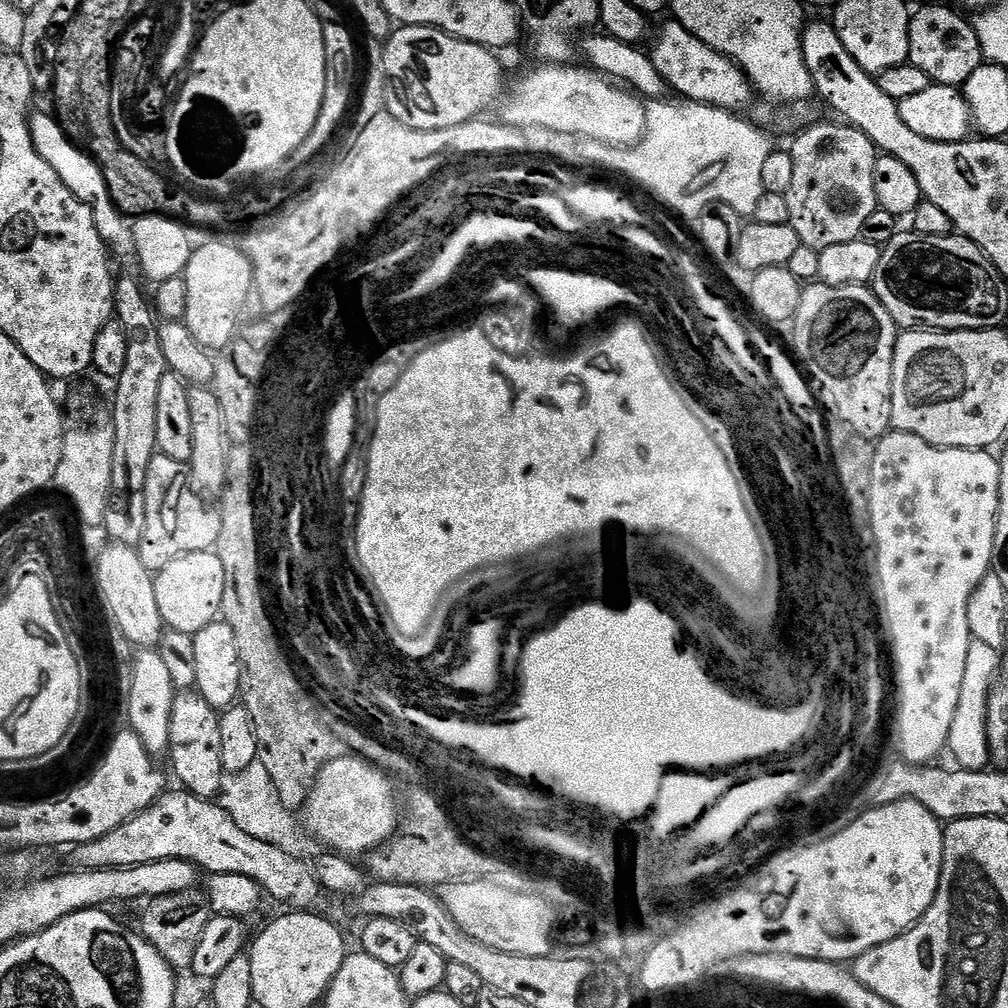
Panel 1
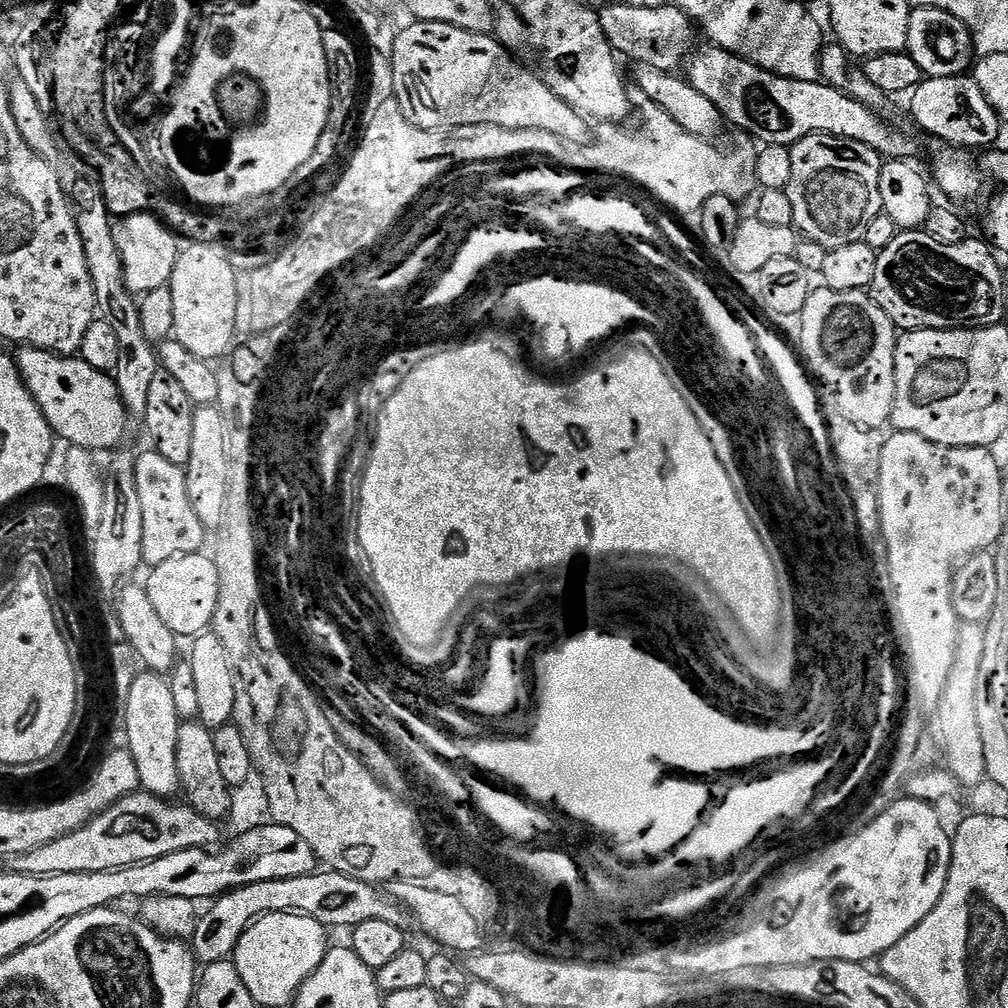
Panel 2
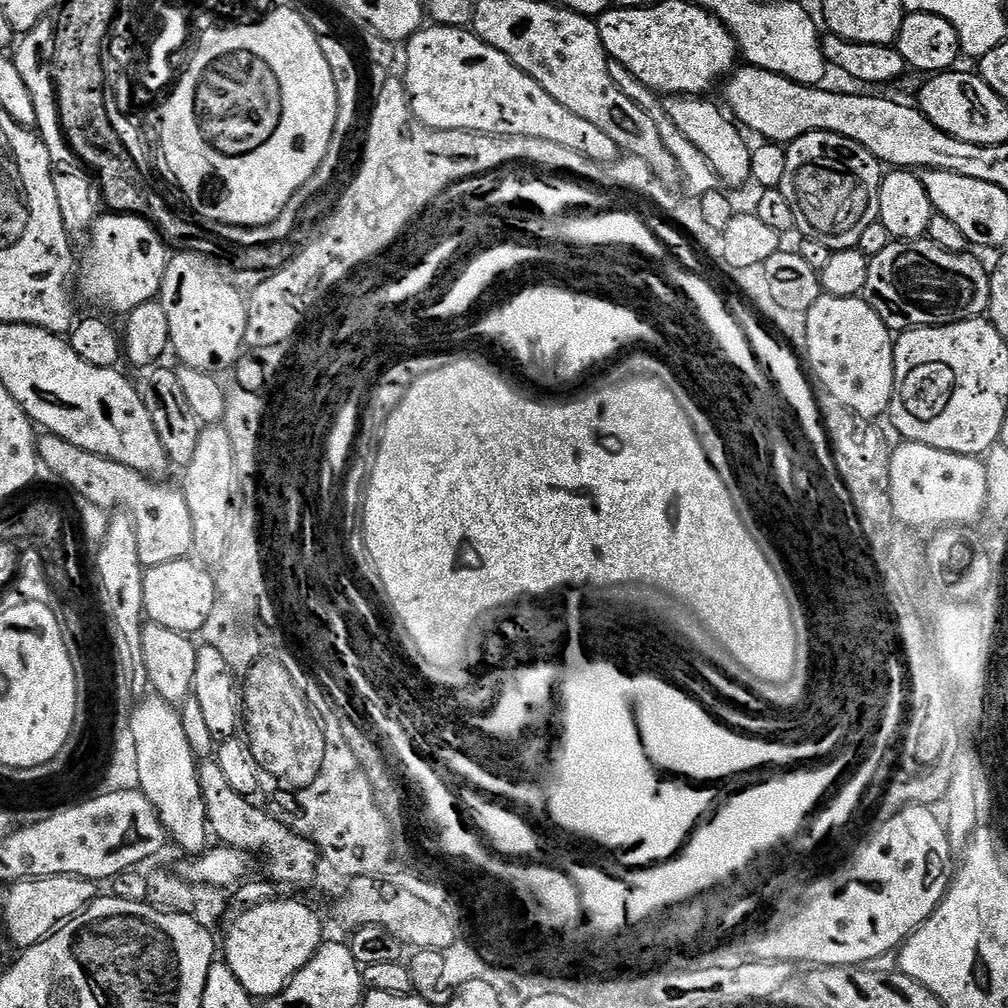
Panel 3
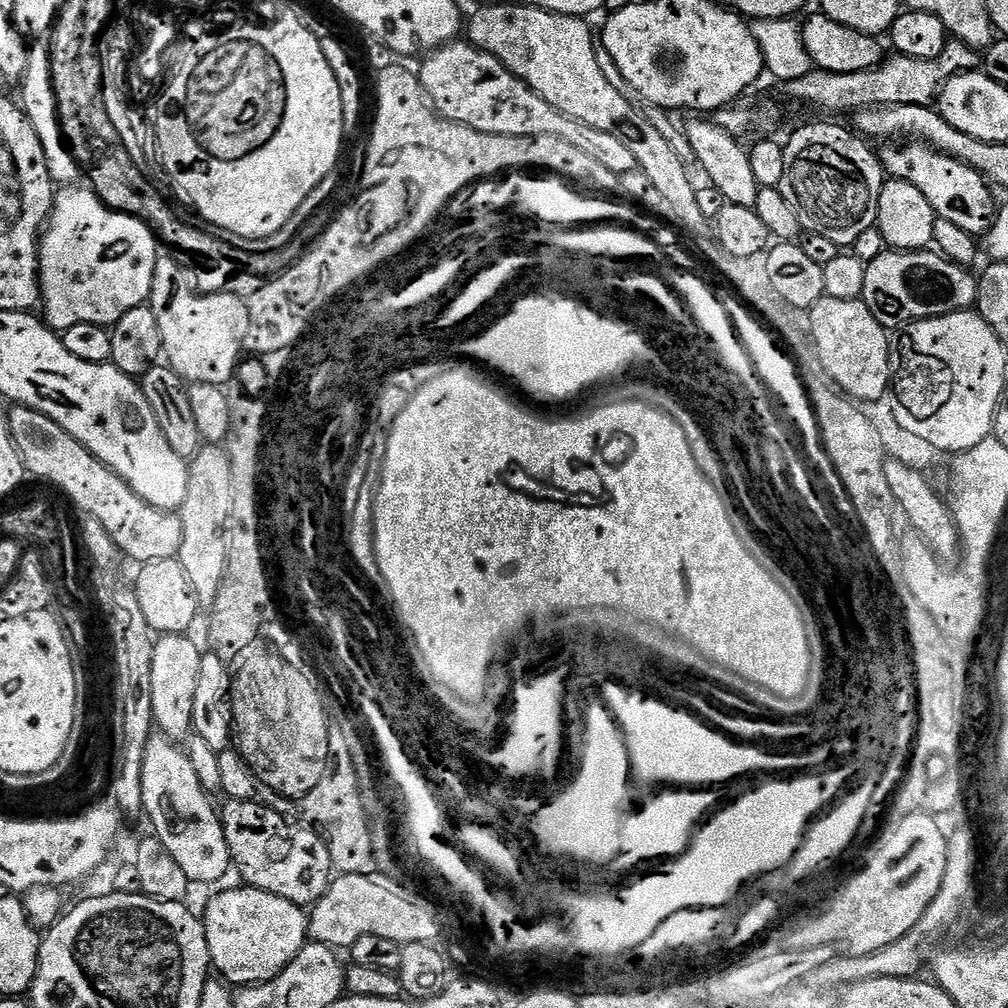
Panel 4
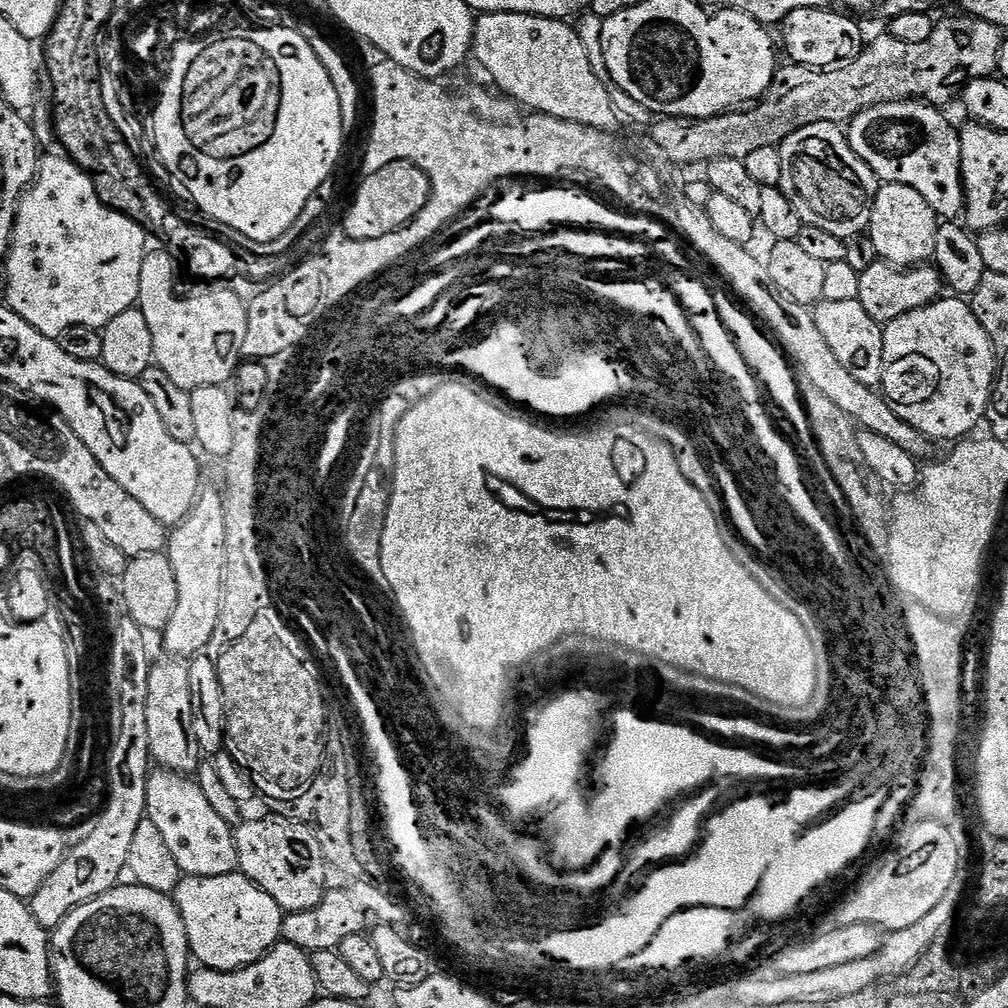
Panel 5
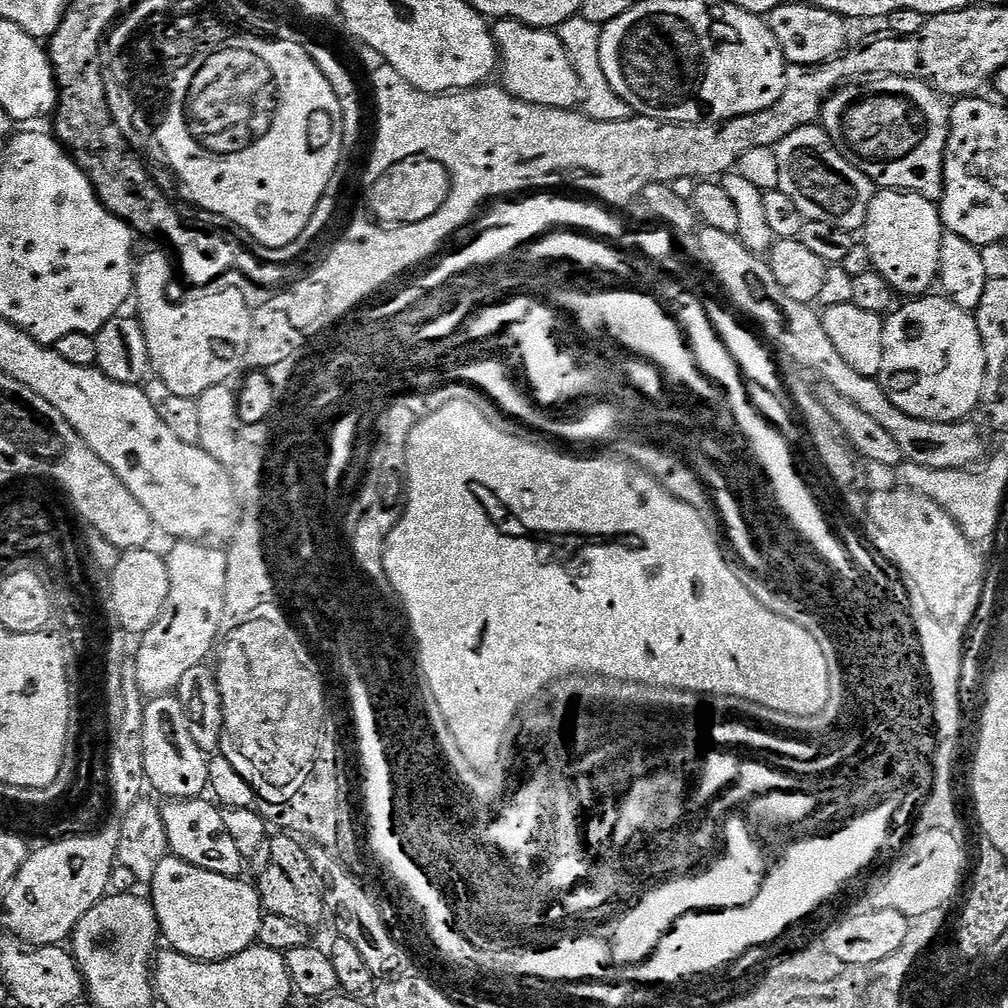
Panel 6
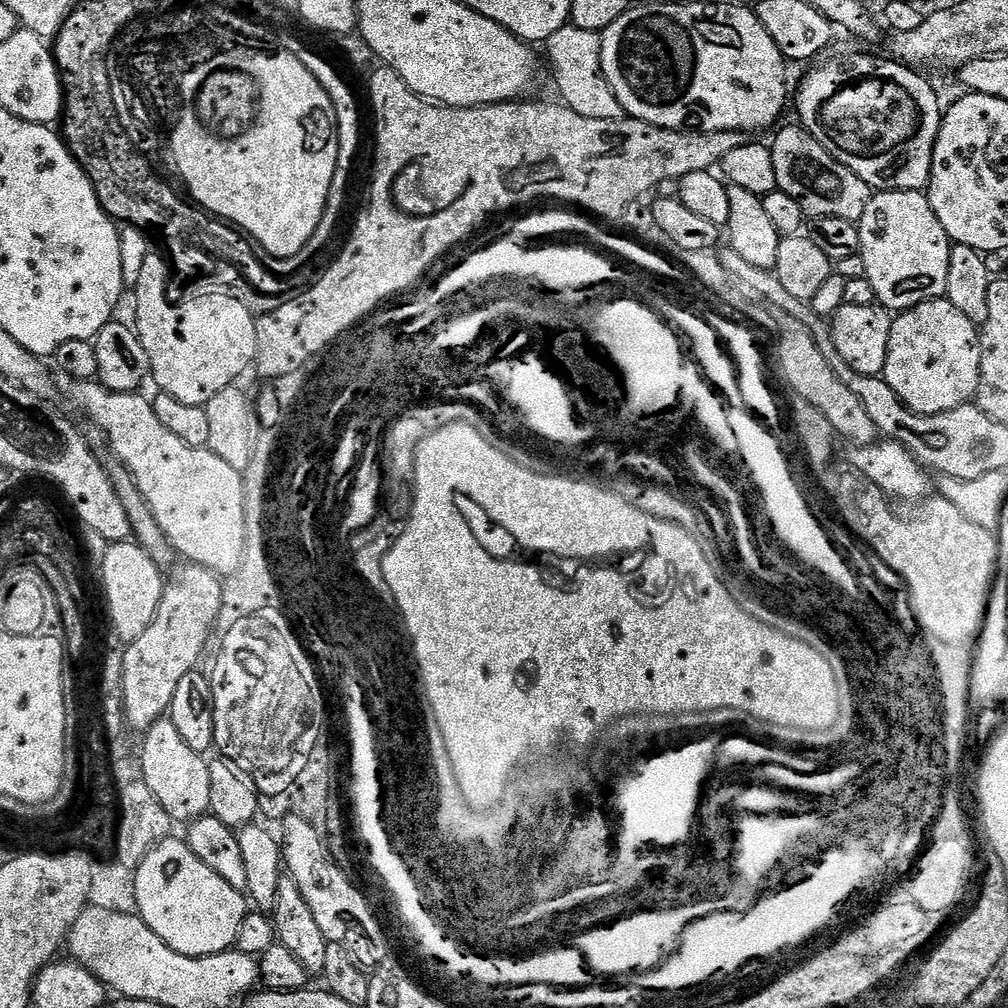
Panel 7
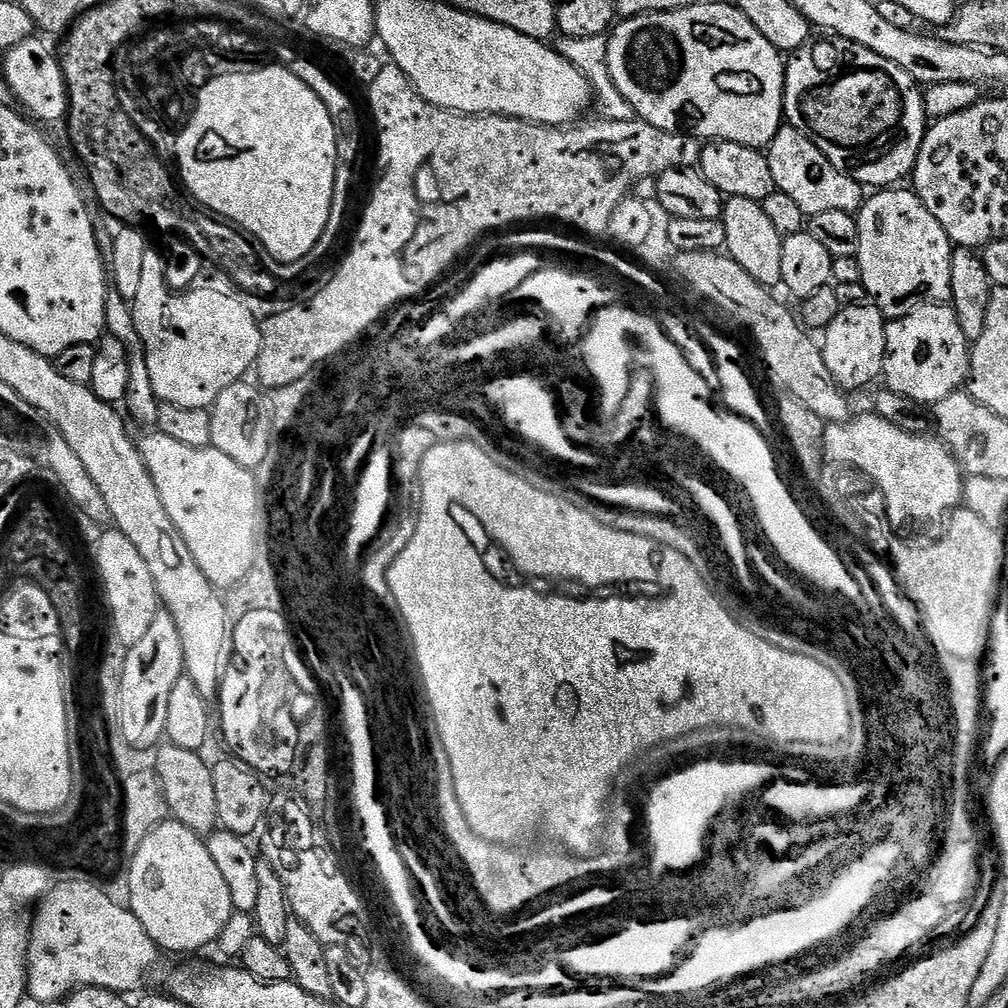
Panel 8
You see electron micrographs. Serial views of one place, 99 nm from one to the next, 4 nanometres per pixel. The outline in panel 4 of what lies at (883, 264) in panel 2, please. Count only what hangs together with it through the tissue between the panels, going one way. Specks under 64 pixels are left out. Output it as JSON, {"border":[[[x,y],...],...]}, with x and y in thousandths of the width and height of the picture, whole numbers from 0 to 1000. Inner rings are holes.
{"border":[[[879,248],[861,262],[855,297],[878,327],[893,327],[911,317],[961,309],[968,301],[970,278],[960,270],[957,263],[947,262],[928,248]]]}

